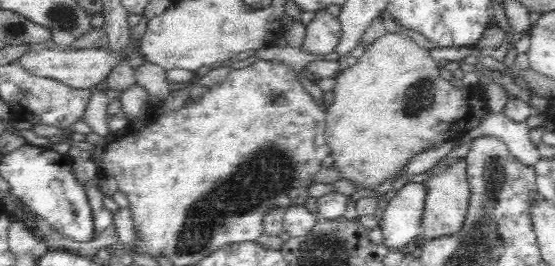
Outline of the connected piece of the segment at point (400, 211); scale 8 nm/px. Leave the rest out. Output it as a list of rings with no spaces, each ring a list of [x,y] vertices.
[[[424,182],[407,183],[398,192],[390,195],[382,221],[378,225],[385,238],[386,248],[399,250],[412,241],[419,242],[425,200]]]

